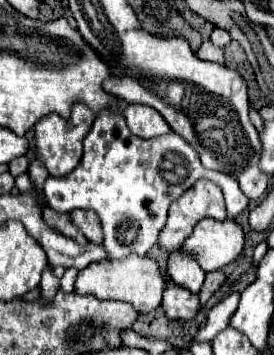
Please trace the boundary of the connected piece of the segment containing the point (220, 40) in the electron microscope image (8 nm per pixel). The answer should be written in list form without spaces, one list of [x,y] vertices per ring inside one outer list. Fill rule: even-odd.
[[[214,28],[212,36],[210,36],[210,42],[216,44],[216,46],[220,46],[220,48],[224,48],[224,46],[228,46],[232,42],[232,38],[230,38],[230,34],[226,34],[226,30]]]

